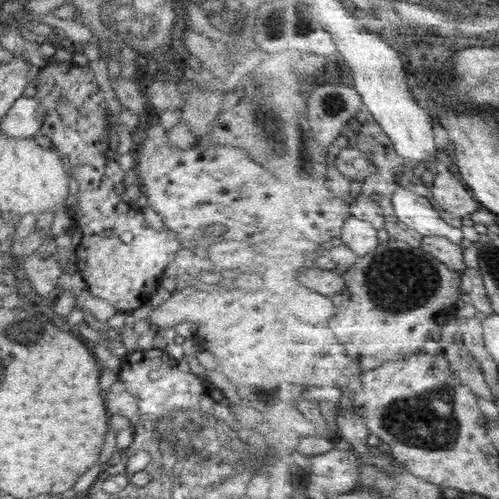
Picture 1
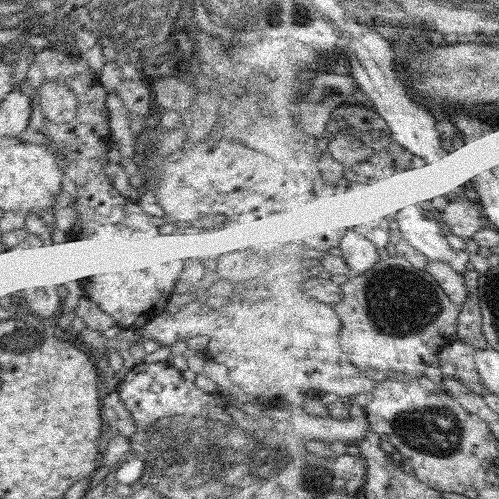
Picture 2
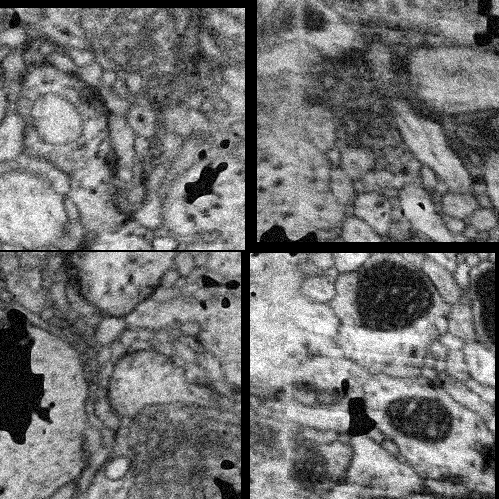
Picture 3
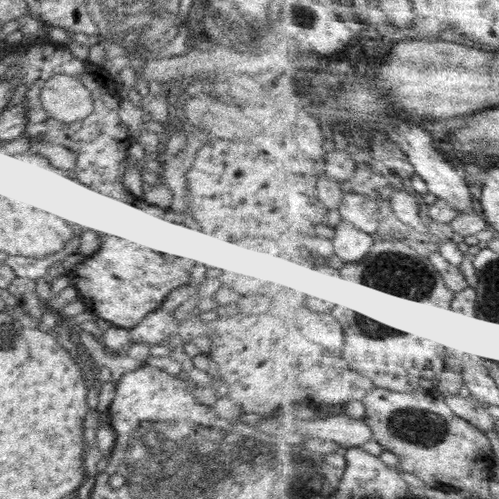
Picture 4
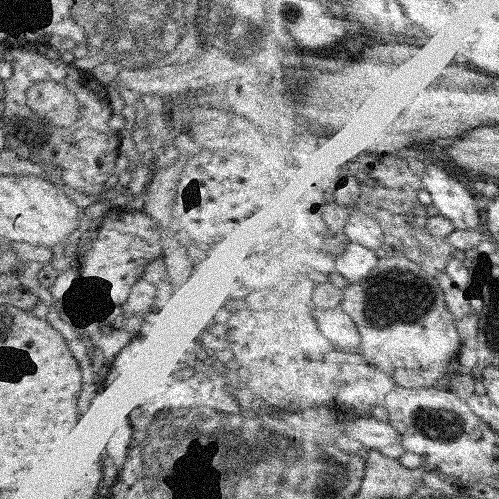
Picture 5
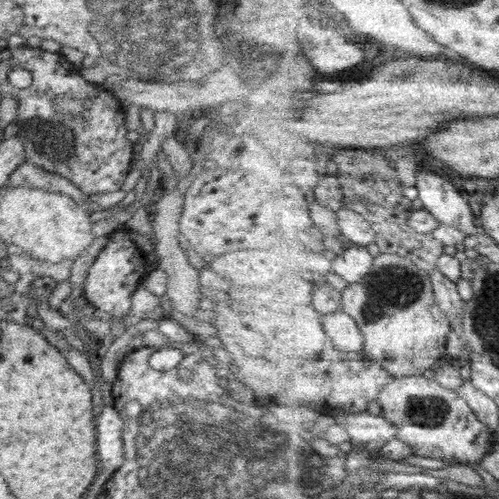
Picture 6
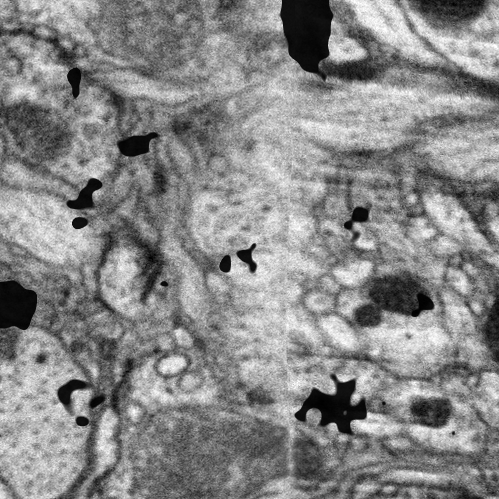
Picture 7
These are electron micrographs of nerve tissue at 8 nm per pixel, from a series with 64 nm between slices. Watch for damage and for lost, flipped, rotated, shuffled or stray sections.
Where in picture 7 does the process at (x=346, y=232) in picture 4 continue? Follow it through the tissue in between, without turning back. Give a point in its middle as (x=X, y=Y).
(x=355, y=274)

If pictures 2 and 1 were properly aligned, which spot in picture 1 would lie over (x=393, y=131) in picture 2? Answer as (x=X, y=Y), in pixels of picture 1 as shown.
(x=393, y=146)

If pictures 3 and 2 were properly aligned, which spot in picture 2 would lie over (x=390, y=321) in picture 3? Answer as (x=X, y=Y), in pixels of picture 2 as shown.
(x=397, y=327)

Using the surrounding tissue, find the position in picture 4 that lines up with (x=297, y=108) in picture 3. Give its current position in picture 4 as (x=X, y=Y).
(x=286, y=103)

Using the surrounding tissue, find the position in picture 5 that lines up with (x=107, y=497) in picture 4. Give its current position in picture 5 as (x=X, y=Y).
(x=125, y=492)

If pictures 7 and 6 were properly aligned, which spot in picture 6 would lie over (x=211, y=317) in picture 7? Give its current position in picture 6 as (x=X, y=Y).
(x=209, y=314)

